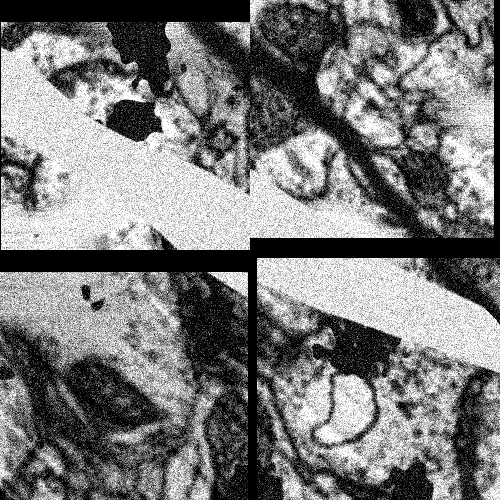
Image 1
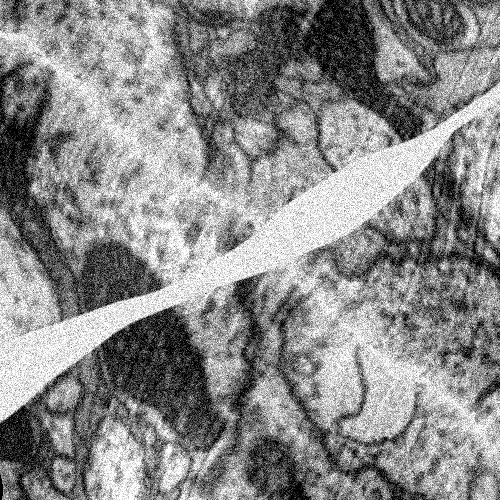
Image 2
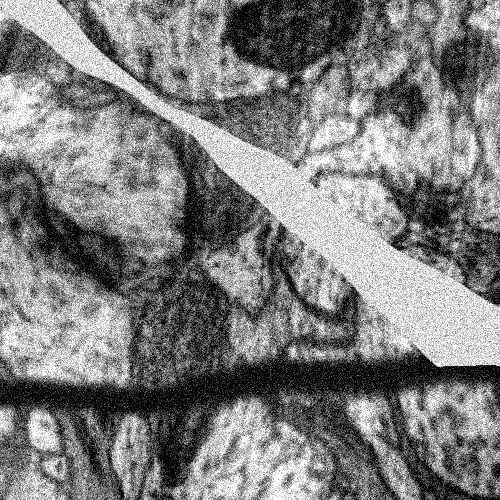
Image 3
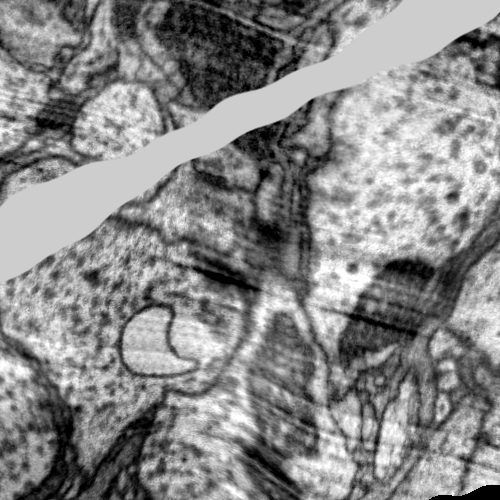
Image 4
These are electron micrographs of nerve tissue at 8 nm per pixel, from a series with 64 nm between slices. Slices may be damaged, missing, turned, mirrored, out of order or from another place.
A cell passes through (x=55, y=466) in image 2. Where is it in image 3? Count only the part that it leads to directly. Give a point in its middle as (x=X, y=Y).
(x=58, y=468)

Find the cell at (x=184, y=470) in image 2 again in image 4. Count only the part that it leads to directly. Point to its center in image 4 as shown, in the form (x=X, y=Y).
(x=348, y=414)

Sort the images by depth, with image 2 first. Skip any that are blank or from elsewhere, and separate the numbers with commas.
2, 4, 1, 3

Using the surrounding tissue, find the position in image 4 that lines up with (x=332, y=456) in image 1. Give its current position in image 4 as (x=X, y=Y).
(x=169, y=382)

